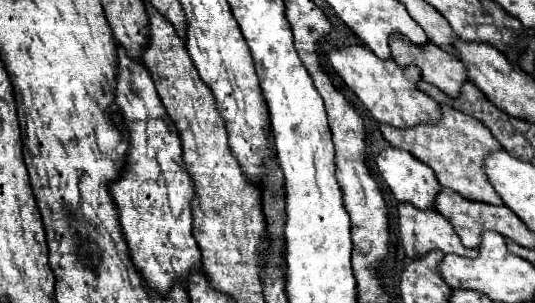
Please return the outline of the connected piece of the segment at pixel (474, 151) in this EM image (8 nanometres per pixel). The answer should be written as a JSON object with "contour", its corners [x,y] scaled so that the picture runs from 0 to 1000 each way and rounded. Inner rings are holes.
{"contour":[[[826,350],[826,396],[819,409],[789,409],[774,416],[766,429],[744,429],[733,416],[710,416],[714,449],[748,495],[766,502],[785,535],[800,541],[811,568],[819,601],[830,620],[841,620],[867,647],[871,660],[886,667],[908,667],[908,673],[942,673],[938,653],[927,640],[927,627],[916,614],[905,528],[923,495],[938,495],[938,482],[923,462],[916,429],[890,389],[879,389],[875,376],[864,376],[841,350]]]}

